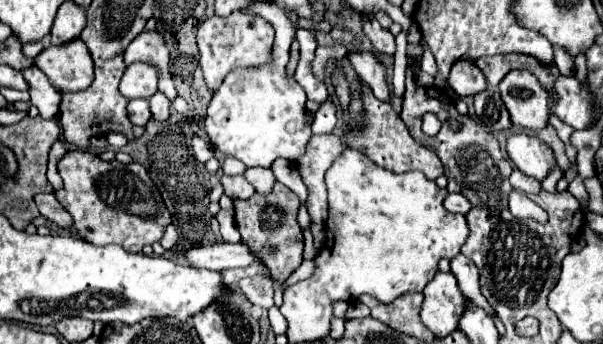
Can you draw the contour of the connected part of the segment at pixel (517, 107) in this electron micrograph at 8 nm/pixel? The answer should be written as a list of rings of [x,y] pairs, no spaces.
[[[510,71],[500,81],[500,93],[510,113],[512,125],[520,125],[532,131],[544,129],[548,125],[548,91],[530,71]]]

